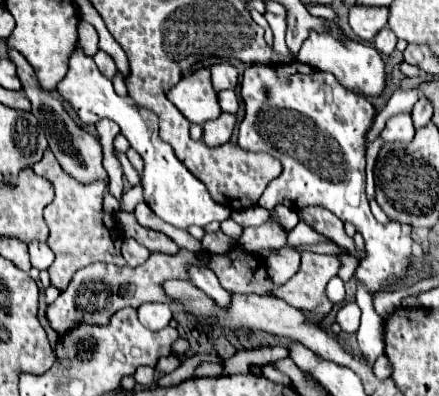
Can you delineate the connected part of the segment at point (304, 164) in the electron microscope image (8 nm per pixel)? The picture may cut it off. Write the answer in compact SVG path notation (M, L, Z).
M294 61L290 65L276 65L276 67L274 65L248 67L242 77L242 99L246 103L246 117L240 123L238 145L246 151L266 151L266 153L278 155L278 159L284 165L282 175L274 179L270 187L266 187L258 205L270 211L276 205L286 205L294 211L308 207L308 205L320 205L320 207L330 209L344 223L352 223L356 231L364 235L366 253L368 253L356 271L356 281L362 283L370 295L378 291L394 289L398 281L406 279L408 269L412 265L412 257L414 257L412 253L414 241L410 235L404 235L402 225L398 221L386 223L386 225L378 223L370 213L368 199L364 193L364 179L366 179L364 177L364 149L366 149L364 135L374 119L372 103L344 89L334 79L334 75L306 67L300 61Z

